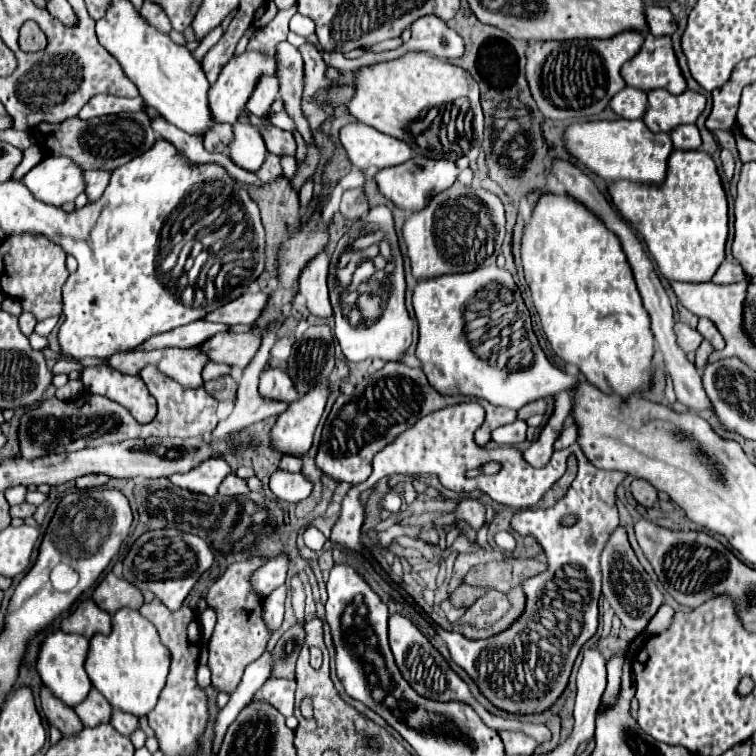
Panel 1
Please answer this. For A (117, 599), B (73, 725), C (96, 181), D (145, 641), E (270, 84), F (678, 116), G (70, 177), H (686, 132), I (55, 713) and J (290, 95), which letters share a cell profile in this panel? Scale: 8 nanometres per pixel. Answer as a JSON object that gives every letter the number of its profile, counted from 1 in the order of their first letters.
{"A":1,"B":2,"C":3,"D":4,"E":5,"F":6,"G":7,"H":8,"I":2,"J":9}

